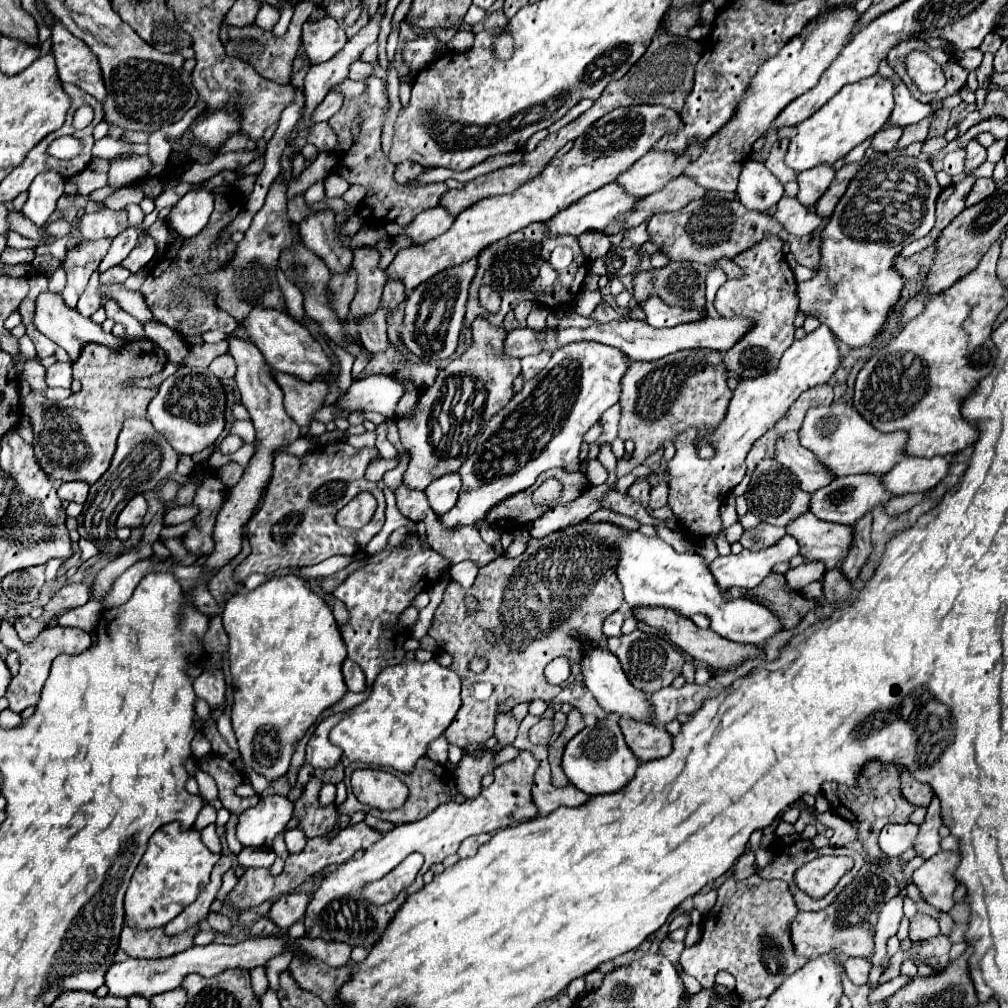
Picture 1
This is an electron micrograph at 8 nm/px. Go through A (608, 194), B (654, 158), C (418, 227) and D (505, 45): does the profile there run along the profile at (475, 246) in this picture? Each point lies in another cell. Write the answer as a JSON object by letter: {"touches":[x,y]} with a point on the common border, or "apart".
{"A":{"touches":[579,199]},"B":{"touches":[631,164]},"C":{"touches":[436,235]},"D":"apart"}

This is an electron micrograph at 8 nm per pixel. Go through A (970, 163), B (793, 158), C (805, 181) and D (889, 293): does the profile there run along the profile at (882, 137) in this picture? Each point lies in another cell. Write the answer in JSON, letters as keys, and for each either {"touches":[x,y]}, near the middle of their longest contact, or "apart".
{"A":"apart","B":{"touches":[880,129]},"C":"apart","D":{"touches":[885,152]}}

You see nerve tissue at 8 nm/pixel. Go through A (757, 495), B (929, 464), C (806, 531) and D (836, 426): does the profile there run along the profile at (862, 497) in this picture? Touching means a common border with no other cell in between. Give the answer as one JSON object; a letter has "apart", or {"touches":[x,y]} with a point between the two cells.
{"A":{"touches":[809,502]},"B":{"touches":[885,486]},"C":{"touches":[828,521]},"D":{"touches":[858,473]}}

